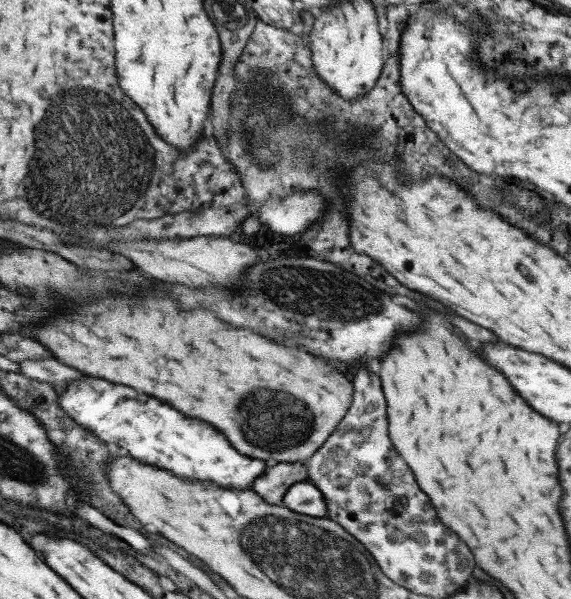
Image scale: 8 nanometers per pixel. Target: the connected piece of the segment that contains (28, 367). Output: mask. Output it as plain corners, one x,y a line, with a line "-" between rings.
57,359
25,360
21,363
21,371
23,376
31,380
50,383
63,391
66,385
79,381
79,377
83,377
83,373
59,363

